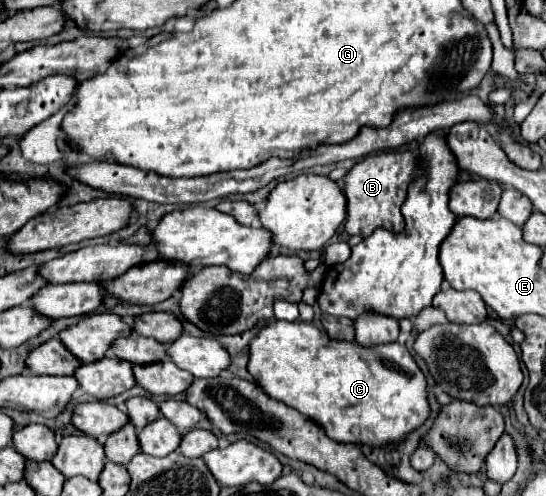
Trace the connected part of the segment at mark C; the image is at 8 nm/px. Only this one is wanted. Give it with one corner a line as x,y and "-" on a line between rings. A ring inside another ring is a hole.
270,321
248,345
248,373
274,399
298,409
326,429
326,435
340,443
364,443
370,447
394,443
422,425
430,413
426,399
426,379
404,345
358,347
348,341
336,341
326,331
304,321

